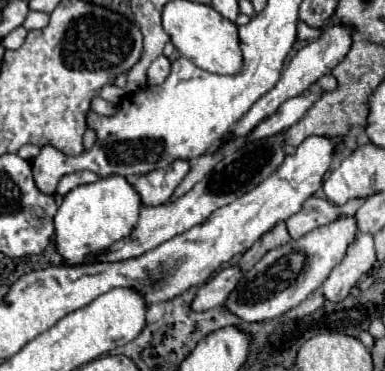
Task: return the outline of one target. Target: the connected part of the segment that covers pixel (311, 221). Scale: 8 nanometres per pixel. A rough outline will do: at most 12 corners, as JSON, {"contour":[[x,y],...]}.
{"contour":[[311,196],[287,220],[293,240],[341,216],[353,216],[363,200],[337,206]]}

